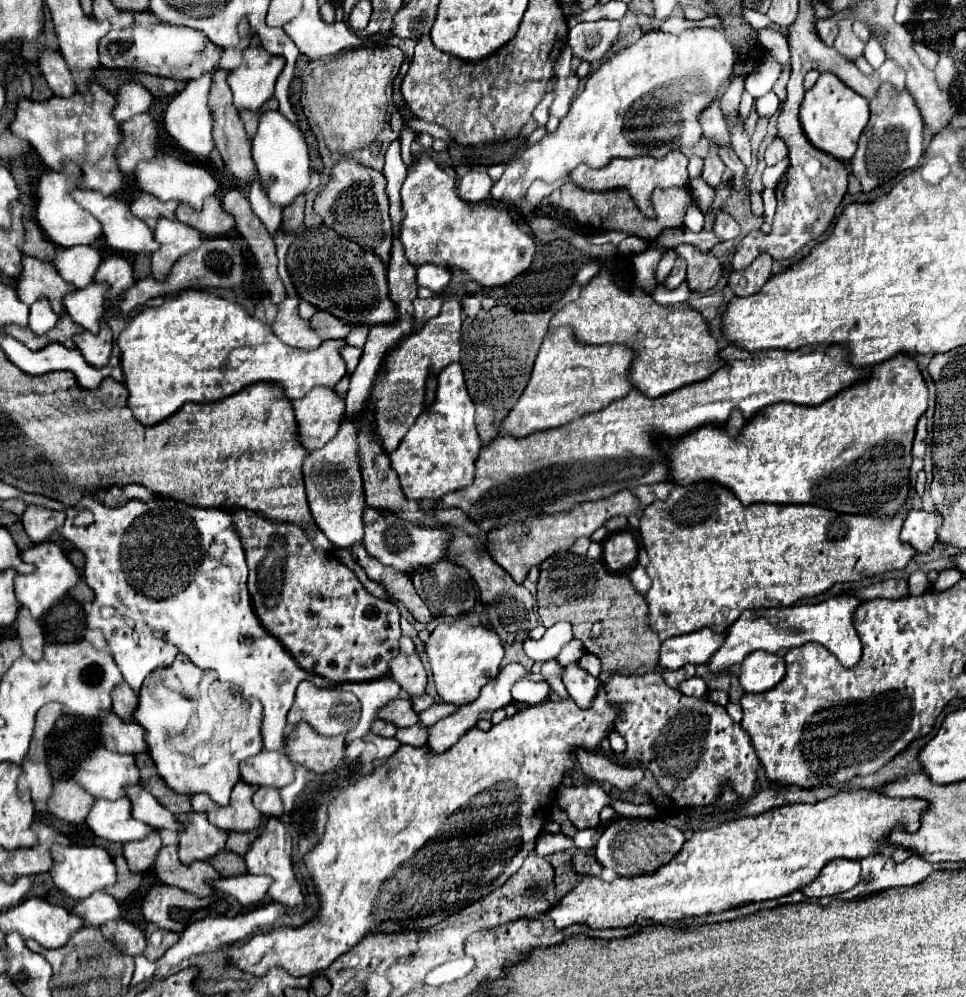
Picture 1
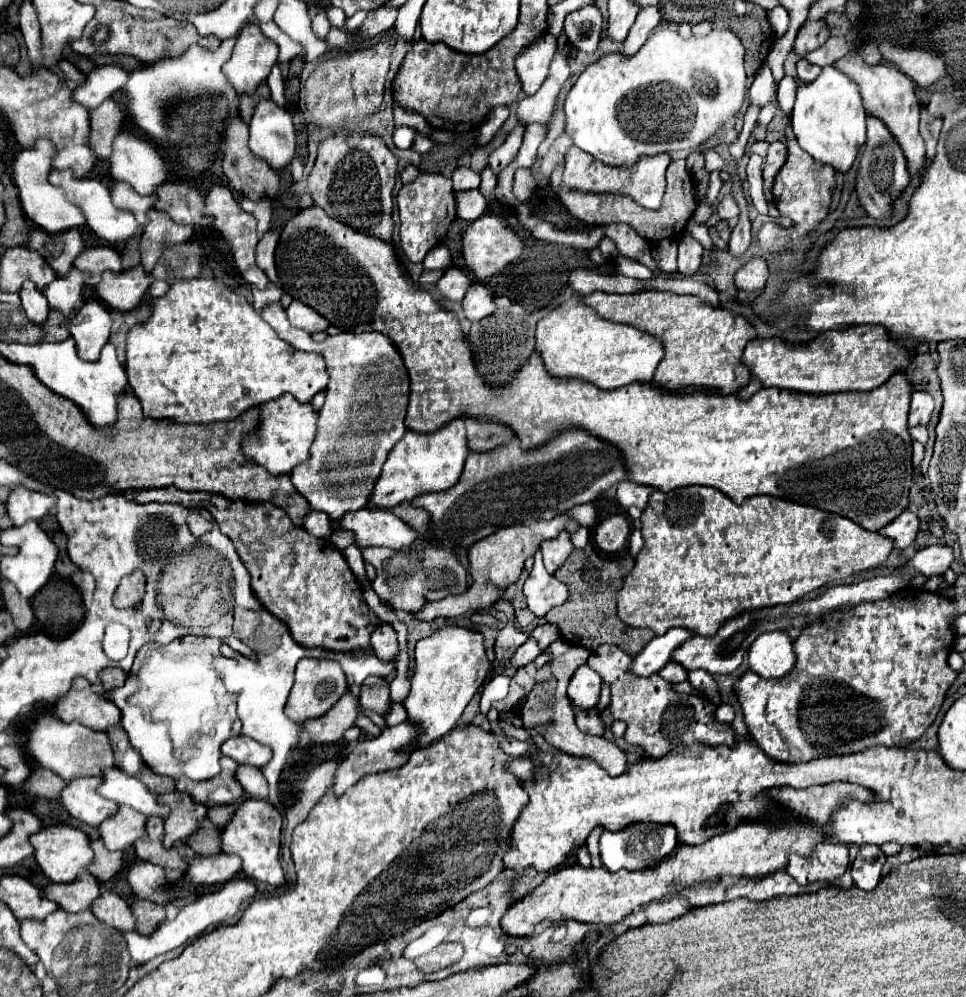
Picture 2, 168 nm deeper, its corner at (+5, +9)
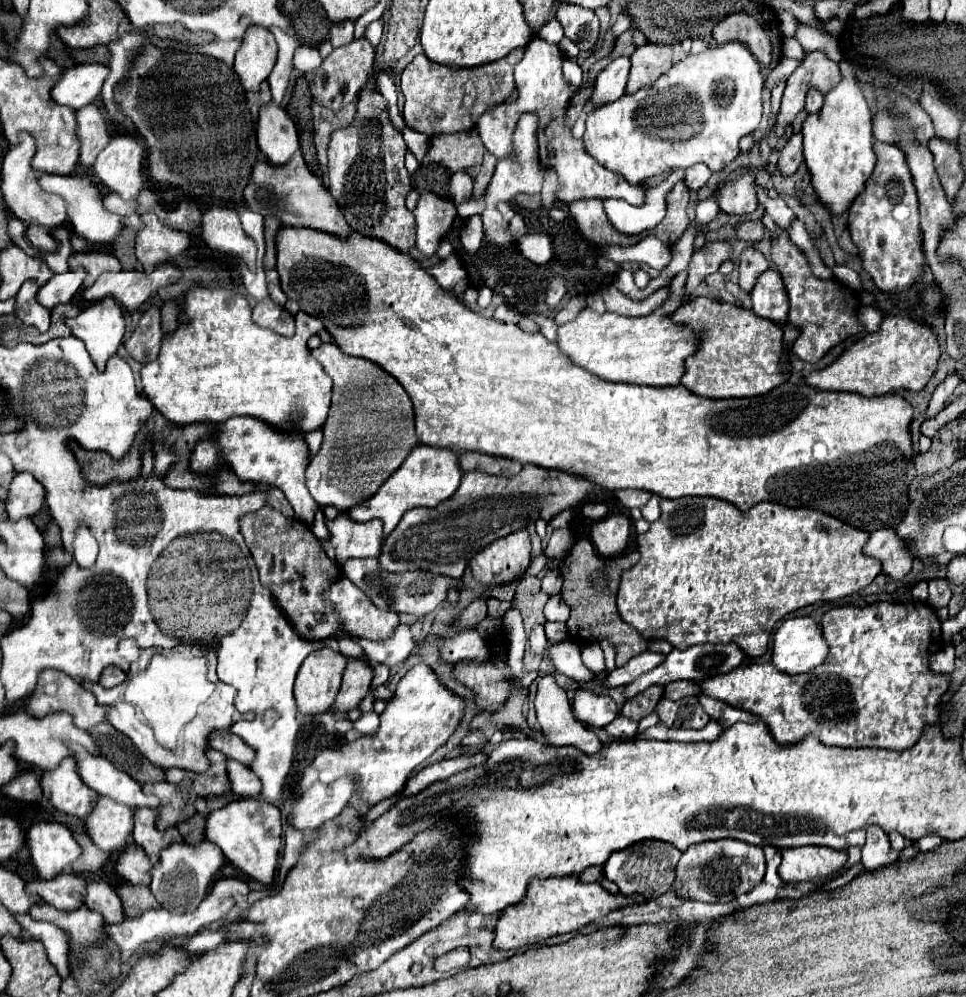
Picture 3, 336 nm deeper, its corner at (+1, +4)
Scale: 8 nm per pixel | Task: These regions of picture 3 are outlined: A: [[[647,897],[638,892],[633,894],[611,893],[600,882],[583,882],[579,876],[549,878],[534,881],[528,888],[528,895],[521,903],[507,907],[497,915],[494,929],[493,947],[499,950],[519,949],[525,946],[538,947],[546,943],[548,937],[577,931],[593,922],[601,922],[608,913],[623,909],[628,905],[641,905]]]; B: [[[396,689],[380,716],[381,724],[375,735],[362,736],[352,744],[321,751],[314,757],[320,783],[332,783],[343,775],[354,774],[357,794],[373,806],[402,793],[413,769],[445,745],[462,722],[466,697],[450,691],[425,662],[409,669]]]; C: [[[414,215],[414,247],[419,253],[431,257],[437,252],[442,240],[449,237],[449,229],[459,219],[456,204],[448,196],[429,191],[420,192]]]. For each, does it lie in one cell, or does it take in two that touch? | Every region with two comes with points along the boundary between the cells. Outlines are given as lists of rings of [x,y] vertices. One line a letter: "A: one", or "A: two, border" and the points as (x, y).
A: one
B: one
C: one

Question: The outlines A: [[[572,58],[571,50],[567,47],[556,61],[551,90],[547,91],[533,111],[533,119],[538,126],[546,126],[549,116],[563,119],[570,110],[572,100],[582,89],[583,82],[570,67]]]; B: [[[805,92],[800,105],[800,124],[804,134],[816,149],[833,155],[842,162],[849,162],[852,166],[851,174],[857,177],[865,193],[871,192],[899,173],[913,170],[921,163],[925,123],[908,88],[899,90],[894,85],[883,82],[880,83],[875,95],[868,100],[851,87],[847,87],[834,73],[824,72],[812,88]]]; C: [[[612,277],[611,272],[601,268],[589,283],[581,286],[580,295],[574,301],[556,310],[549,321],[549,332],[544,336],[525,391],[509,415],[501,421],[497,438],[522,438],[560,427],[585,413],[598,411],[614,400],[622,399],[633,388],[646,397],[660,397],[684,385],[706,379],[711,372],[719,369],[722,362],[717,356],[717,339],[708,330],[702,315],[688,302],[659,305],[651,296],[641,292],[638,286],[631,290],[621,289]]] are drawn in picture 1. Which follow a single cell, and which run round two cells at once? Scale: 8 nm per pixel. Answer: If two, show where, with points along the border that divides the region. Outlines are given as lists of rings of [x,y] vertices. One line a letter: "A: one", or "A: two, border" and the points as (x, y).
A: two, border (551, 89), (554, 97), (549, 104), (549, 115)
B: two, border (869, 100), (867, 123), (859, 134), (856, 149), (849, 162)
C: two, border (549, 332), (566, 326), (581, 343), (627, 347), (632, 357), (626, 378), (632, 388)

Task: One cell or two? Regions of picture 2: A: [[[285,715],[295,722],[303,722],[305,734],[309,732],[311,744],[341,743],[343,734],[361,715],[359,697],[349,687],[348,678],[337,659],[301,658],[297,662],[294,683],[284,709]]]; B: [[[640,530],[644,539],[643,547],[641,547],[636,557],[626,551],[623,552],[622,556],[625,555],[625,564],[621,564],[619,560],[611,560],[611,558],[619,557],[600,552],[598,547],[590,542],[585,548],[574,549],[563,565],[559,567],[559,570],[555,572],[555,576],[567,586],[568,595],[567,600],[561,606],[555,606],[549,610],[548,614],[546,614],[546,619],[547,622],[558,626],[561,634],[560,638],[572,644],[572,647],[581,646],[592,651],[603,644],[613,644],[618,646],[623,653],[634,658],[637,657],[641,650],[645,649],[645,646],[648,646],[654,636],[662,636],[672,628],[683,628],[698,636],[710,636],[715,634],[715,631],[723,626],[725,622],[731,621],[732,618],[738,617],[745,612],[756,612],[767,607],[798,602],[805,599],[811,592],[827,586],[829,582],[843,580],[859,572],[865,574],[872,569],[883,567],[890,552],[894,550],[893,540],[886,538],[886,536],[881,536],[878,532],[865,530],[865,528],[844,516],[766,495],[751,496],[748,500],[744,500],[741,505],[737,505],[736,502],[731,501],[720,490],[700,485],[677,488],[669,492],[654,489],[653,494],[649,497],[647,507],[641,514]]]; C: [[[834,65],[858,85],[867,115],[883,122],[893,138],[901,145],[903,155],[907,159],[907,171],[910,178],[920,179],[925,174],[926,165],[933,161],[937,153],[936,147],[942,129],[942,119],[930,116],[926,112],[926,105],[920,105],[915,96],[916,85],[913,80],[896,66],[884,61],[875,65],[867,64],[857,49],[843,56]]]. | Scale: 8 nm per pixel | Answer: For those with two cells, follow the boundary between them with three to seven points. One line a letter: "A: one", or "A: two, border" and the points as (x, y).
A: two, border (348, 685), (323, 715), (312, 717), (303, 723)
B: two, border (634, 557), (634, 564), (617, 592), (616, 613), (628, 625), (647, 627), (655, 635)
C: two, border (921, 106), (919, 108), (918, 130), (925, 145), (925, 155), (928, 162)

